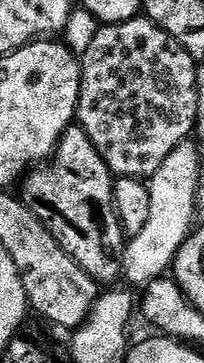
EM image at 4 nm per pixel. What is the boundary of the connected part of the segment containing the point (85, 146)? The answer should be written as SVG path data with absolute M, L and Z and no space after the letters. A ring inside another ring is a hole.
M73 124L68 127L47 163L24 175L18 194L26 208L30 208L30 212L34 212L34 216L38 216L52 233L54 240L58 240L62 249L97 284L121 277L126 235L124 225L116 215L114 175L81 126Z

